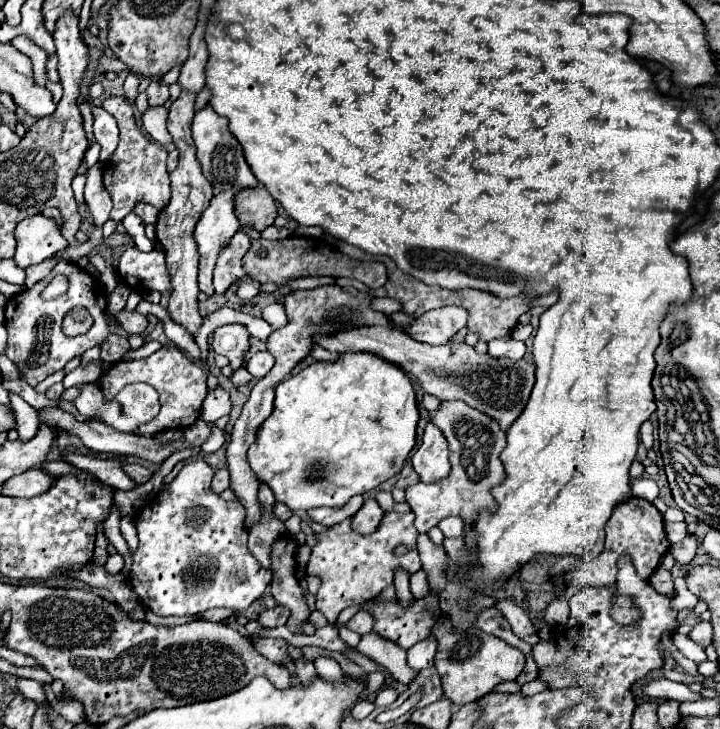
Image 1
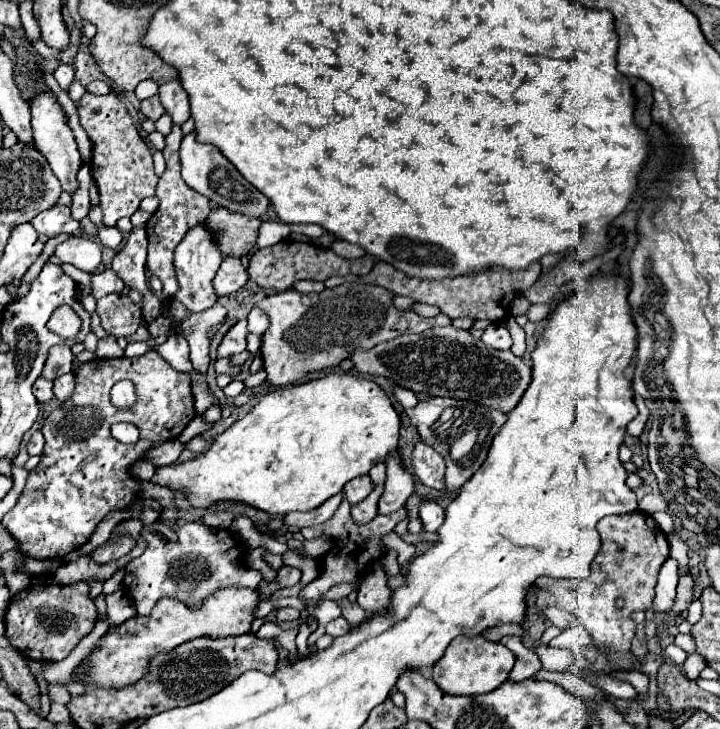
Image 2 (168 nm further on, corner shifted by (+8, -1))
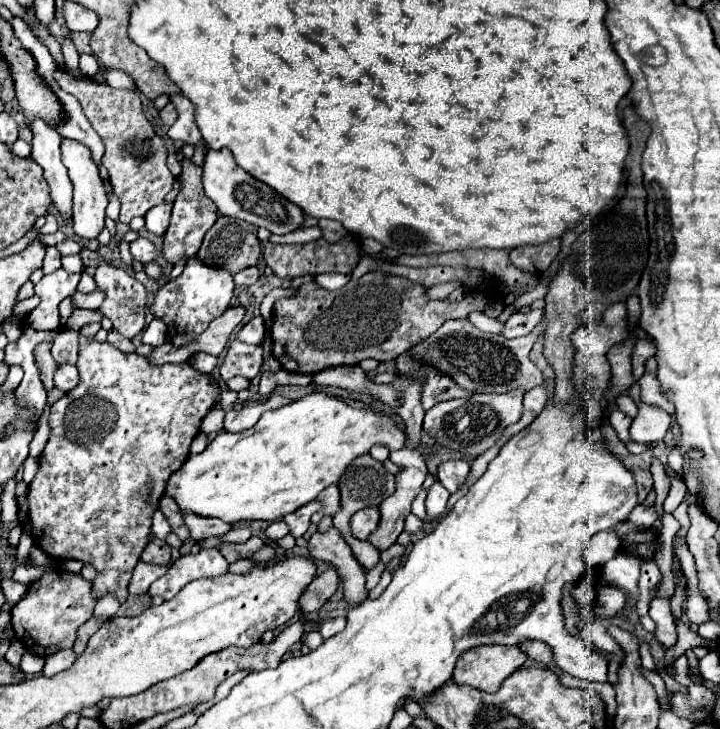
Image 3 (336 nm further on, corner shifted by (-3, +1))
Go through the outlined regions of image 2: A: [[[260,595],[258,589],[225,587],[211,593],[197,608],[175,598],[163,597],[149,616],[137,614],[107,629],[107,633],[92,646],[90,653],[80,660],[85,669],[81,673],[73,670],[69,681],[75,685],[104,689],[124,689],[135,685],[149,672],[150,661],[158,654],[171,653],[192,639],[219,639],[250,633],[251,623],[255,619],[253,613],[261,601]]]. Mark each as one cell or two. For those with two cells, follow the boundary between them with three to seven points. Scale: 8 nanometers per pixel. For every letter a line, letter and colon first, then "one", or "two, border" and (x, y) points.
A: one

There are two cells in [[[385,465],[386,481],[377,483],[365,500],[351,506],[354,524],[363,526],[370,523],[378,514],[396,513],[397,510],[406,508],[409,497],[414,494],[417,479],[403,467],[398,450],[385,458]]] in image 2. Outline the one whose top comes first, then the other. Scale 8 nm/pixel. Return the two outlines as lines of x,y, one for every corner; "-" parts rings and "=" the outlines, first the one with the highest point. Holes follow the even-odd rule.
393,451
385,458
386,481
378,502
378,514
390,515
397,510
406,508
406,503
414,494
414,474
403,467
399,451
=
377,483
373,492
365,500
361,500
360,503
351,506
350,512
354,524
363,526
375,519
376,515
378,515
378,502
383,489
384,483

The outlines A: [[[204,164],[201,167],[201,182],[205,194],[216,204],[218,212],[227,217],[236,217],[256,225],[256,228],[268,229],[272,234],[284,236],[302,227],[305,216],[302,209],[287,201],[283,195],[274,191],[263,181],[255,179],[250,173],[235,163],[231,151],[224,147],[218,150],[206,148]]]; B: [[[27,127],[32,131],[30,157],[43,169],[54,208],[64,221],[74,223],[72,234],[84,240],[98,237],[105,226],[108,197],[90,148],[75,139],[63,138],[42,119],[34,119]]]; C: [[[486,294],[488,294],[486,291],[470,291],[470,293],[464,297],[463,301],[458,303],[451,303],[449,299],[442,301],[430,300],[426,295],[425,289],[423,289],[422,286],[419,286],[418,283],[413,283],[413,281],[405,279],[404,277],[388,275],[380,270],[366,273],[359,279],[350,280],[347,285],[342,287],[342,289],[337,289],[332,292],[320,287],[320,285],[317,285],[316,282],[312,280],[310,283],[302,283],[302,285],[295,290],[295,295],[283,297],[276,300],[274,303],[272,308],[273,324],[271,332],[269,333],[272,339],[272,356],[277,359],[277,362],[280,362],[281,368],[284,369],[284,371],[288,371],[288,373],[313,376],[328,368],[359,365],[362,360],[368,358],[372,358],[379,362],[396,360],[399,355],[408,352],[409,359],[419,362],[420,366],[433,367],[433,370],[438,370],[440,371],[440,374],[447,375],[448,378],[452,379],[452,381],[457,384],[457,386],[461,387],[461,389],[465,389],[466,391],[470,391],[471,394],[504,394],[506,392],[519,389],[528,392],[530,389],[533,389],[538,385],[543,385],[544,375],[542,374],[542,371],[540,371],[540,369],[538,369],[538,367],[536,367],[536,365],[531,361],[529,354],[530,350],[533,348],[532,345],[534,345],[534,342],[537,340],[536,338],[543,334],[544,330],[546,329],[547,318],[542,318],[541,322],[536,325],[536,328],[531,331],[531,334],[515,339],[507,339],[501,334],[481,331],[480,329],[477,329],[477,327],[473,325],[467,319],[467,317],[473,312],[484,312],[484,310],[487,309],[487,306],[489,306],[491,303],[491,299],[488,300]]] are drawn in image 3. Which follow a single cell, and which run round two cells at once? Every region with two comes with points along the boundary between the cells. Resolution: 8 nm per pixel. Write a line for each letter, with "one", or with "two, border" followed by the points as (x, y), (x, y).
A: one
B: two, border (63, 138), (59, 142), (60, 159), (72, 185), (71, 221)
C: two, border (466, 318), (446, 320), (435, 331), (418, 340), (406, 351)

